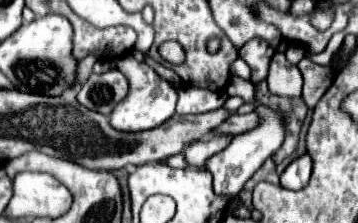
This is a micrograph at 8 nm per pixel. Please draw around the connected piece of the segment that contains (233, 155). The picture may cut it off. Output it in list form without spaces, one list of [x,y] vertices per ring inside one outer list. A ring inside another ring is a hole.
[[[262,105],[262,107],[256,107],[256,113],[262,115],[260,125],[258,125],[256,129],[252,129],[252,131],[246,131],[246,133],[242,133],[242,135],[236,135],[234,141],[232,141],[224,151],[220,151],[218,155],[210,157],[208,163],[206,163],[206,169],[208,169],[208,171],[212,173],[212,177],[214,177],[214,193],[226,197],[228,201],[234,201],[234,199],[240,195],[240,191],[244,189],[246,181],[262,167],[262,163],[264,163],[268,157],[272,157],[272,155],[278,151],[278,147],[280,147],[282,141],[284,141],[282,117],[280,117],[278,113],[274,113],[272,109],[264,107],[264,105]]]

